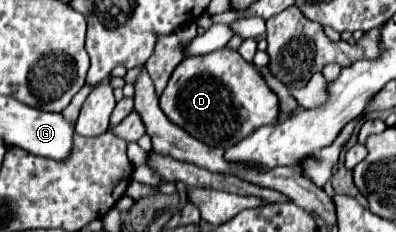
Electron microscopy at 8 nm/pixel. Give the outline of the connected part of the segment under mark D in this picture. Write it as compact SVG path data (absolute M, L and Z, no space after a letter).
M221 47L221 49L207 53L207 55L185 57L177 65L177 69L173 71L173 75L171 75L163 95L159 99L159 105L161 105L163 113L175 125L183 127L189 135L203 141L205 145L223 147L223 149L237 145L239 141L243 141L249 133L253 133L261 125L269 125L269 123L279 121L279 99L277 99L277 95L269 89L261 71L253 63L245 61L239 55L239 51L231 49L231 47Z

